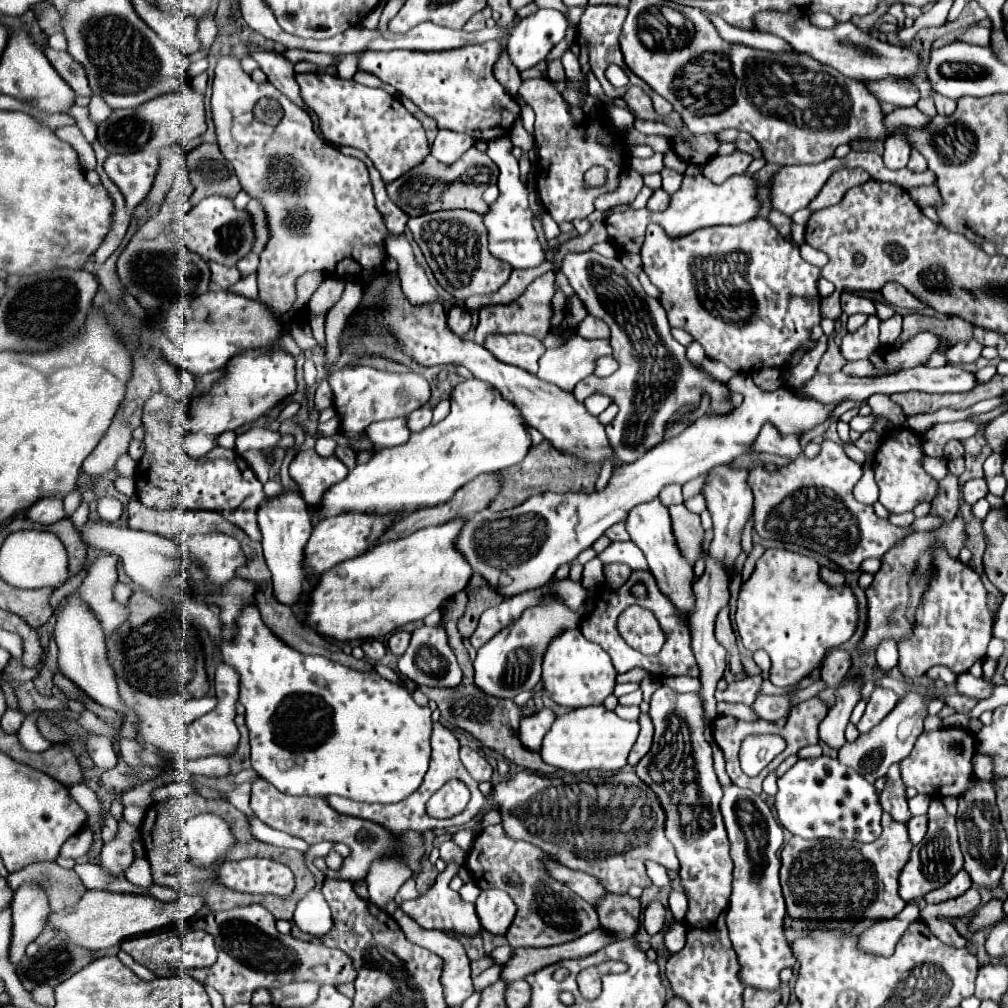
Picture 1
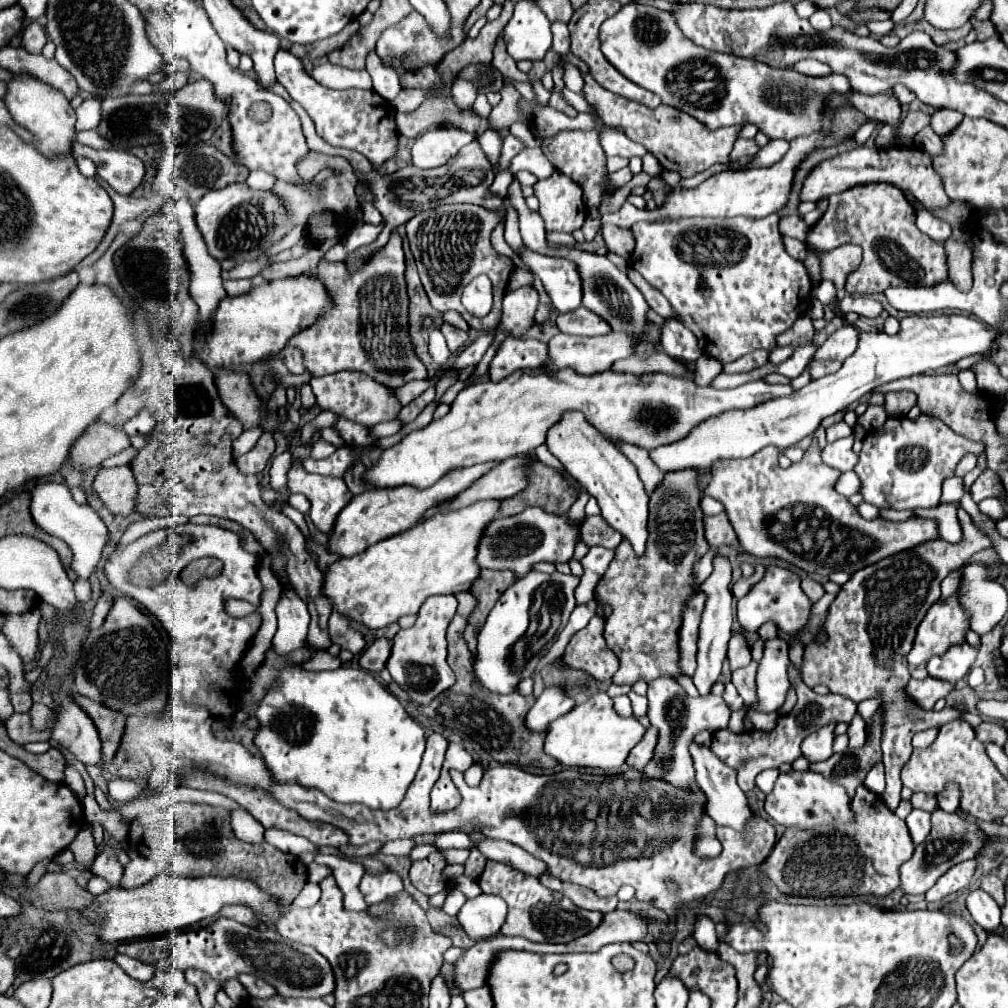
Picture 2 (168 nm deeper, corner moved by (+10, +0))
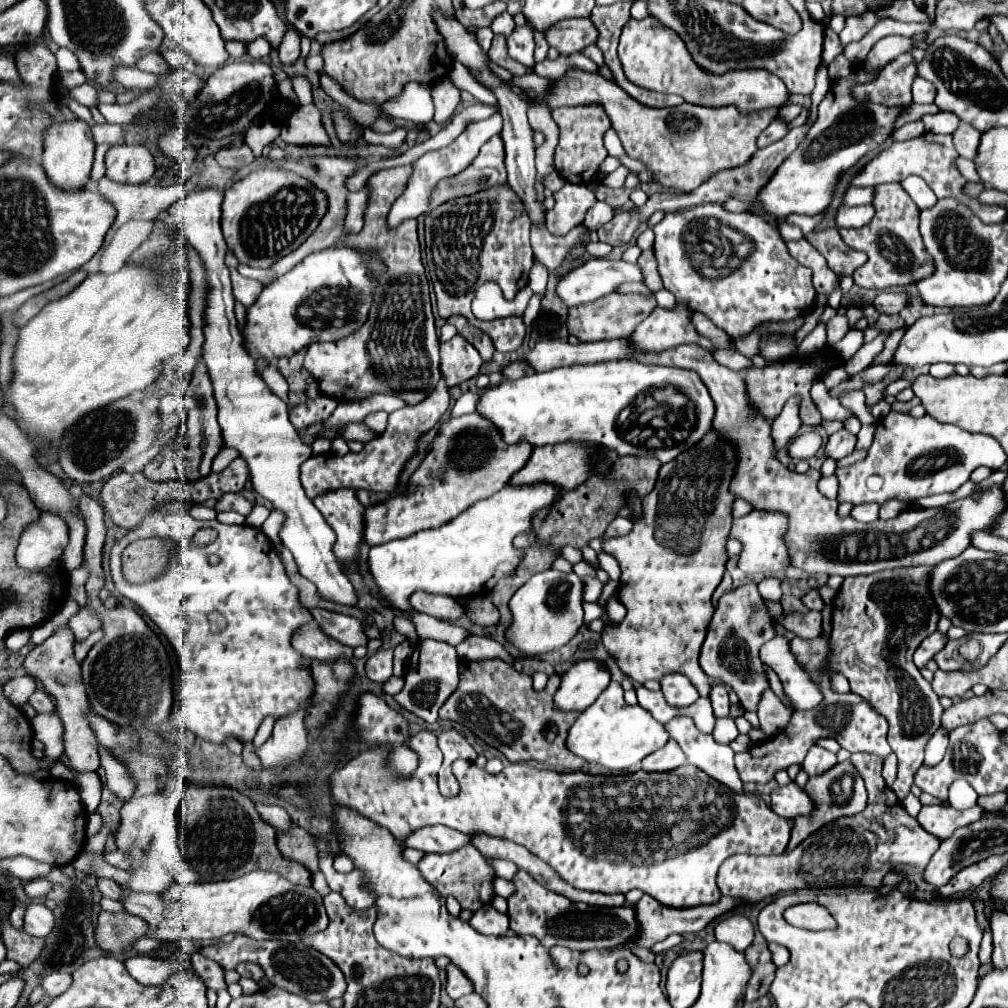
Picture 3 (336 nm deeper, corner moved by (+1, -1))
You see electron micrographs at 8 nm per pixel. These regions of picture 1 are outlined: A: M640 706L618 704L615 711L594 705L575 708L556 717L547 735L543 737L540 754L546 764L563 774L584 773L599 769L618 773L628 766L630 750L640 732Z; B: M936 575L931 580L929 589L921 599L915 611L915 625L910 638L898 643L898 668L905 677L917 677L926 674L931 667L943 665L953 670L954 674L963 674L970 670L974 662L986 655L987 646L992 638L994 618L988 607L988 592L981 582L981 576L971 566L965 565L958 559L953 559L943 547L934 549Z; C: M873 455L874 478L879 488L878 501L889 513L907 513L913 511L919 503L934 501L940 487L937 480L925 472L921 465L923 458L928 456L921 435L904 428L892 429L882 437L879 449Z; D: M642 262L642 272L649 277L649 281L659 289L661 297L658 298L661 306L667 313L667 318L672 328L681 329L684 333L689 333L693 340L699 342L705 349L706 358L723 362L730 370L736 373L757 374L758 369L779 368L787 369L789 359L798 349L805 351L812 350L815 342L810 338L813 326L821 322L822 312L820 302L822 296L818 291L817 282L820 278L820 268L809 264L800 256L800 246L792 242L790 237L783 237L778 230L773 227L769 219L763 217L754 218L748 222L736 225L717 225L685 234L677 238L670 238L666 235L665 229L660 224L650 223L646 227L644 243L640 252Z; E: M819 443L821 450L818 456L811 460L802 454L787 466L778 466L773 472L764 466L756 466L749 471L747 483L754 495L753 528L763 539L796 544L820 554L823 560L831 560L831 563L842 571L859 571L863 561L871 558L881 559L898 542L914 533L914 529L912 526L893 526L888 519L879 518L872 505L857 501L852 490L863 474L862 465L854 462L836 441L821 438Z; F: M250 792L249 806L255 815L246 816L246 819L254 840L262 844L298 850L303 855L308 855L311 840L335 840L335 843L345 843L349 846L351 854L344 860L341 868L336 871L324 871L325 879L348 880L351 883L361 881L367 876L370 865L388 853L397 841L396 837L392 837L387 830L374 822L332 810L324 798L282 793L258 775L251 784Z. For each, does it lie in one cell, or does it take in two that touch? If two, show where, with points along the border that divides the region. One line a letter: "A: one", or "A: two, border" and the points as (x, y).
A: two, border (613, 711), (623, 719), (637, 721)
B: one
C: one
D: one
E: one
F: two, border (254, 816), (277, 830), (303, 839), (308, 844)

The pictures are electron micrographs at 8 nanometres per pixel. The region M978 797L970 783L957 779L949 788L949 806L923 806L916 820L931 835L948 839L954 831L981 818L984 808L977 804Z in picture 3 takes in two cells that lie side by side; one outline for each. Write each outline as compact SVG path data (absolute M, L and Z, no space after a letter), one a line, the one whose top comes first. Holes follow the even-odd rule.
M957 779L949 788L949 796L947 799L949 806L954 807L954 809L962 810L975 806L978 797L978 793L974 791L970 783L964 779Z
M978 804L962 810L951 806L923 806L916 820L925 831L943 840L948 839L959 828L979 820L983 811L984 808Z

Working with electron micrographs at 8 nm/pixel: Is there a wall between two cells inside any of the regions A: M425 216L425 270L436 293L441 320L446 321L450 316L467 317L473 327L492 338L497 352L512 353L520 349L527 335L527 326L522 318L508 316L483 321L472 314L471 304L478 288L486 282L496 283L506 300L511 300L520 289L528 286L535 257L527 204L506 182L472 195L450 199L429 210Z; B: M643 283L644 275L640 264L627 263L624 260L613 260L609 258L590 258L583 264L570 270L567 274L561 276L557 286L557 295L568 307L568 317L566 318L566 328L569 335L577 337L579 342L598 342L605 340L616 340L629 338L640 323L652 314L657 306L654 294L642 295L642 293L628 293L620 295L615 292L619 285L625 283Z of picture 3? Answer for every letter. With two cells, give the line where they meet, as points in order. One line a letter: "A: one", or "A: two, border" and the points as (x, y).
A: one
B: two, border (614, 292), (590, 302), (580, 303), (568, 308)

